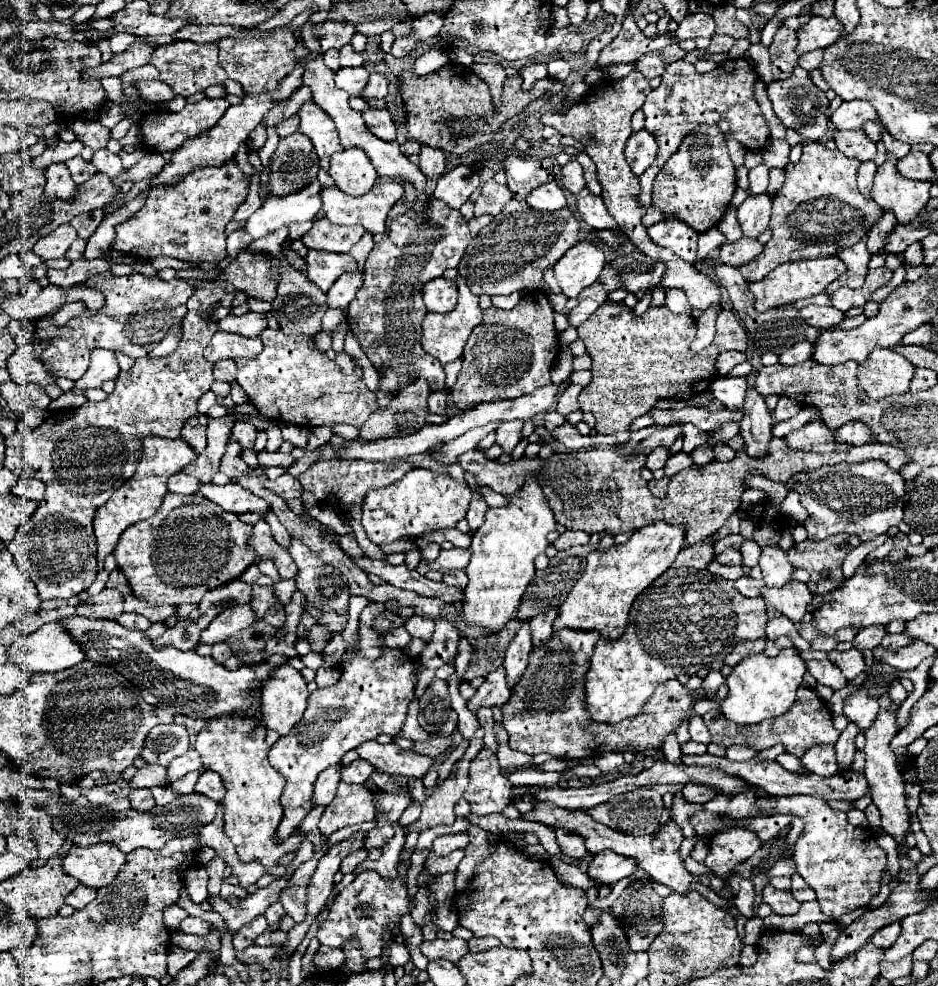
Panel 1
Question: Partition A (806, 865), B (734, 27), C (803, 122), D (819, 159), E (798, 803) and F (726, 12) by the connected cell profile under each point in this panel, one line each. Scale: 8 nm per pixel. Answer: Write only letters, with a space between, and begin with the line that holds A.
A E
B F
C
D

